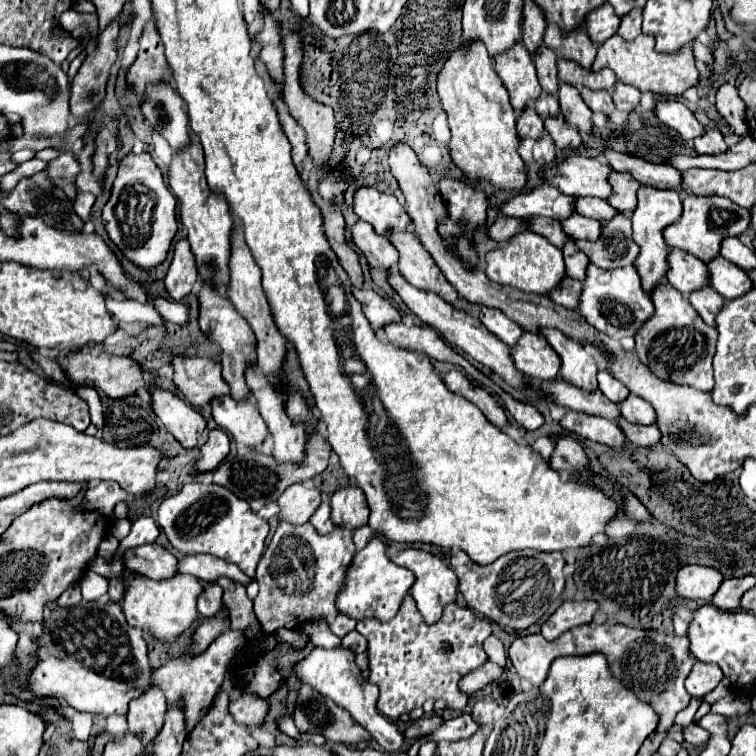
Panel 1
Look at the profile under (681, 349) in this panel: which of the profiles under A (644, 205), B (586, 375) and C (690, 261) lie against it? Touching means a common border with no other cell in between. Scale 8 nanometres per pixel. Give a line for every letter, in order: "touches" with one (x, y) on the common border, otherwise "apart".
A: touches (656, 286)
B: apart
C: touches (676, 289)

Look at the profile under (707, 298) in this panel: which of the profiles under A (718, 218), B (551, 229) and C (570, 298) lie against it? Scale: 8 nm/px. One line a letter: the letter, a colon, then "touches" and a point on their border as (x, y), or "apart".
A: apart
B: apart
C: apart

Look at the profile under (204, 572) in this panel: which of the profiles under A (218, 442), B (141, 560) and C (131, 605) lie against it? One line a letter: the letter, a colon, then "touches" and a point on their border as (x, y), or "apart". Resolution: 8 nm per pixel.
A: apart
B: touches (177, 563)
C: touches (193, 576)

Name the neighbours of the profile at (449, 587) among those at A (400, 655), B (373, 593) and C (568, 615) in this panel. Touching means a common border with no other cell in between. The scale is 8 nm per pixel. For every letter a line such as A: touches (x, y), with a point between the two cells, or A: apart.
A: touches (420, 612)
B: touches (406, 569)
C: apart

